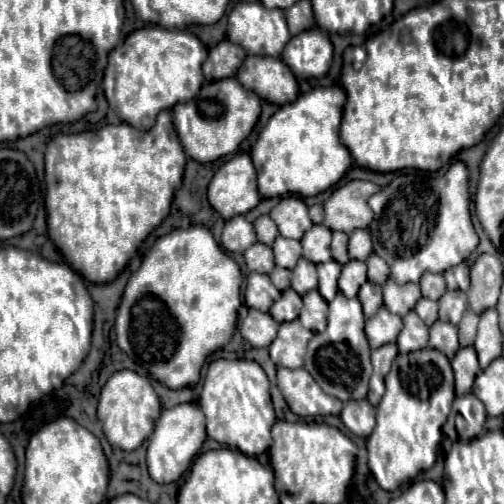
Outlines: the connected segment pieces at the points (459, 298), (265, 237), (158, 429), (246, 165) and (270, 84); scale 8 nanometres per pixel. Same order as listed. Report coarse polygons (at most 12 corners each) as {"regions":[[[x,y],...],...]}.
{"regions":[[[446,291],[440,321],[458,325],[468,307],[464,291]],[[268,215],[254,221],[258,241],[272,245],[278,227]],[[196,403],[164,409],[148,437],[148,473],[178,481],[206,439]],[[248,153],[226,161],[208,185],[224,219],[248,213],[260,199]],[[248,55],[236,79],[284,105],[298,97],[288,65]]]}

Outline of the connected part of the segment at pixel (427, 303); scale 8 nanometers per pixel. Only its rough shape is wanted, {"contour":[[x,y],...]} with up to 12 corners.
{"contour":[[420,299],[414,311],[430,327],[438,319],[438,303]]}

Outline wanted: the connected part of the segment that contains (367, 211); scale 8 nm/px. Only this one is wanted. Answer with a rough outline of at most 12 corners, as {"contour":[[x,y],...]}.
{"contour":[[350,181],[324,203],[324,225],[342,233],[366,229],[366,201],[380,187]]}

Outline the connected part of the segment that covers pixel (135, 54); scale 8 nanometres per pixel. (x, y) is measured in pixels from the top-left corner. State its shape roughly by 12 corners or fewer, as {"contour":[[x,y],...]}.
{"contour":[[152,25],[108,58],[103,89],[124,123],[150,129],[196,97],[206,45]]}

